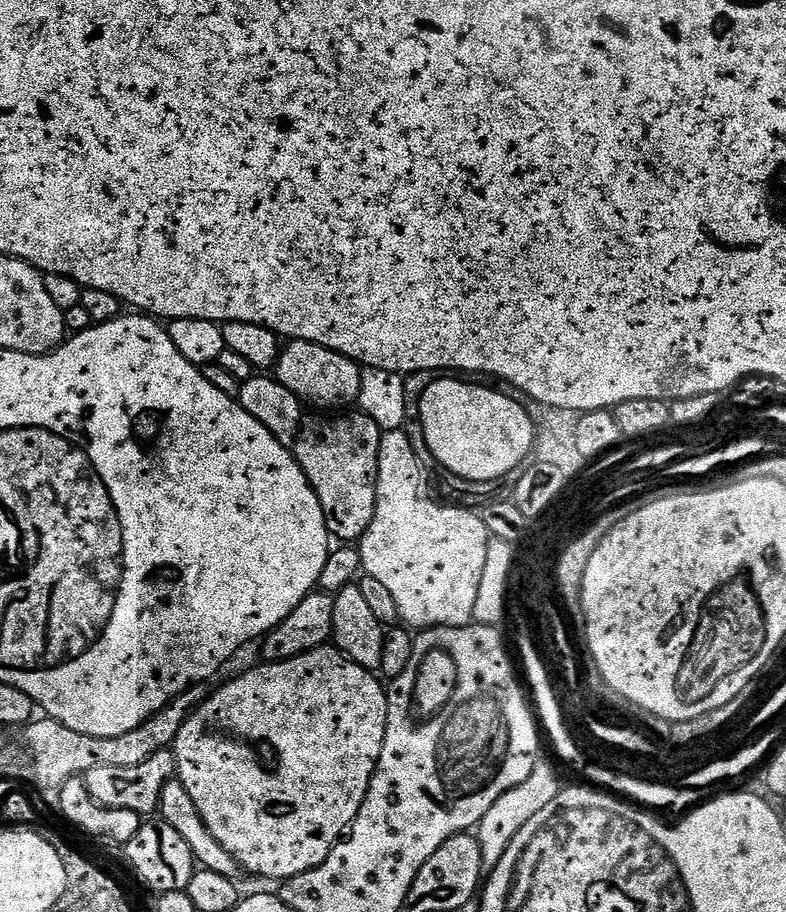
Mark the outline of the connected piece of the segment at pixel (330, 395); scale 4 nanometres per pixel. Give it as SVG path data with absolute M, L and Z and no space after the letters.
M289 339L280 349L274 376L282 386L286 386L286 390L293 392L305 405L313 409L344 410L347 409L344 408L347 404L355 405L359 401L361 371L361 365L341 352L312 344L309 340Z

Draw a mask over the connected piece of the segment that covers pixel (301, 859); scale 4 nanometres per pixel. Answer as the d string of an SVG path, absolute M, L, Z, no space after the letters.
M335 646L316 648L313 652L289 660L260 662L257 668L243 672L225 679L225 684L217 692L215 689L203 704L192 709L192 713L178 730L174 745L175 775L184 783L186 790L190 790L190 798L194 798L194 806L198 806L198 814L202 814L202 822L210 830L210 834L214 834L214 838L222 842L222 846L240 863L245 873L253 872L256 876L283 882L326 862L332 847L351 828L366 798L372 775L378 766L378 758L382 754L382 742L386 738L388 693L385 685L380 685L381 677L375 671L358 666Z

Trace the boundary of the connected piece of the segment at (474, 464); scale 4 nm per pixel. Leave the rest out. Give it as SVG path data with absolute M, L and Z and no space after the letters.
M456 378L458 380L436 380L424 393L420 396L420 412L418 419L425 428L425 438L428 448L432 451L432 459L437 465L439 463L448 472L453 472L456 476L461 476L464 480L473 480L476 484L484 484L487 480L500 480L503 476L508 476L524 459L533 455L533 447L536 442L536 427L532 425L532 420L528 416L527 411L518 404L506 398L504 394L496 392L495 387L484 388L481 385L470 385L464 378Z

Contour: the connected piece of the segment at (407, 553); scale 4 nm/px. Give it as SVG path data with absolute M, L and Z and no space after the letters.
M403 430L384 432L381 435L376 509L366 534L358 541L360 564L364 567L362 572L370 578L378 578L378 582L390 590L390 595L398 606L400 620L409 629L465 628L467 624L473 623L490 535L484 519L475 511L447 508L446 505L431 500L428 497L428 480L424 474L426 468L420 464Z

